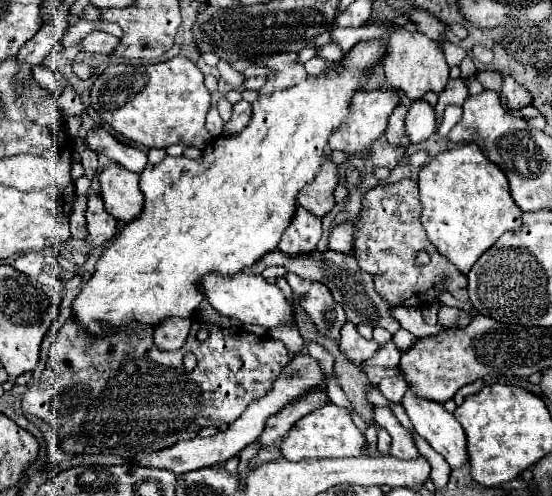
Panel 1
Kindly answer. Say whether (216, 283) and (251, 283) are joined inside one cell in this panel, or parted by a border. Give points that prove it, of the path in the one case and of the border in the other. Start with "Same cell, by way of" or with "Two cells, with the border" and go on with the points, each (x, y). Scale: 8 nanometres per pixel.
Same cell, by way of (247, 292)

